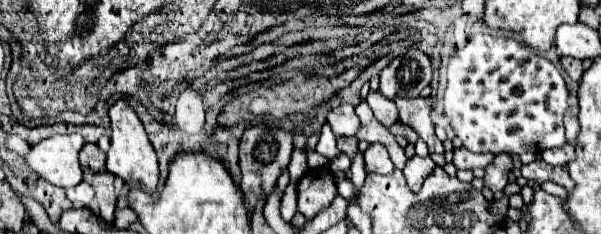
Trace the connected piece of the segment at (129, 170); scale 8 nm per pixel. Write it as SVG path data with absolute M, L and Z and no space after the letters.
M124 99L116 101L108 109L108 113L110 113L110 127L112 127L112 147L110 147L108 159L106 159L108 171L122 177L130 185L138 185L138 187L142 187L150 193L156 191L156 185L158 185L158 159L156 159L152 143L148 141L148 135L144 131L142 121L138 119L134 109Z

